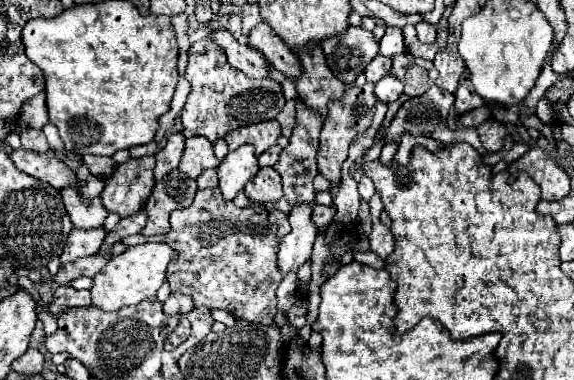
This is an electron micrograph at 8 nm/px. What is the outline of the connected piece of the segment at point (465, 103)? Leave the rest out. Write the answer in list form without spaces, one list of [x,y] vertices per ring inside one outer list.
[[[464,71],[462,77],[460,77],[458,91],[456,91],[456,103],[454,103],[454,109],[456,109],[458,115],[462,115],[462,113],[472,111],[472,109],[476,109],[476,107],[480,107],[480,105],[484,105],[484,99],[478,97],[478,93],[472,89],[468,71]]]

